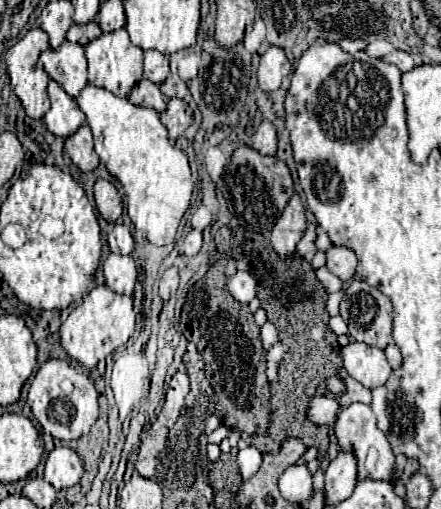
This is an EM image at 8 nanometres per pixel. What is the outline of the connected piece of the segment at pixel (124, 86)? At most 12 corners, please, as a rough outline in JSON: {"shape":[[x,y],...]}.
{"shape":[[126,28],[86,46],[88,84],[128,98],[142,50]]}

